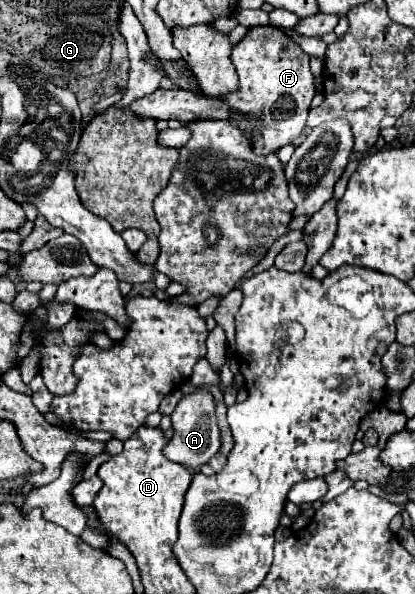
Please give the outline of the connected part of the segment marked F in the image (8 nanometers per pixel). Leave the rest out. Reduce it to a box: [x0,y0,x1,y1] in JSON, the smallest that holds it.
[226,26,316,154]

